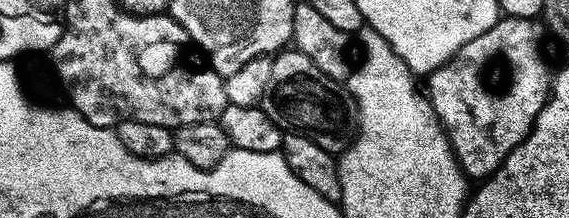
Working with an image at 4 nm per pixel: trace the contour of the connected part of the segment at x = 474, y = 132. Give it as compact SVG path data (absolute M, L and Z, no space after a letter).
M501 17L495 25L486 29L482 37L474 37L448 62L427 76L426 94L434 113L440 118L456 160L464 174L472 181L483 181L493 175L510 157L517 145L532 132L534 121L550 94L550 71L544 64L544 55L540 52L540 38L546 35L545 28L536 19L513 19Z

